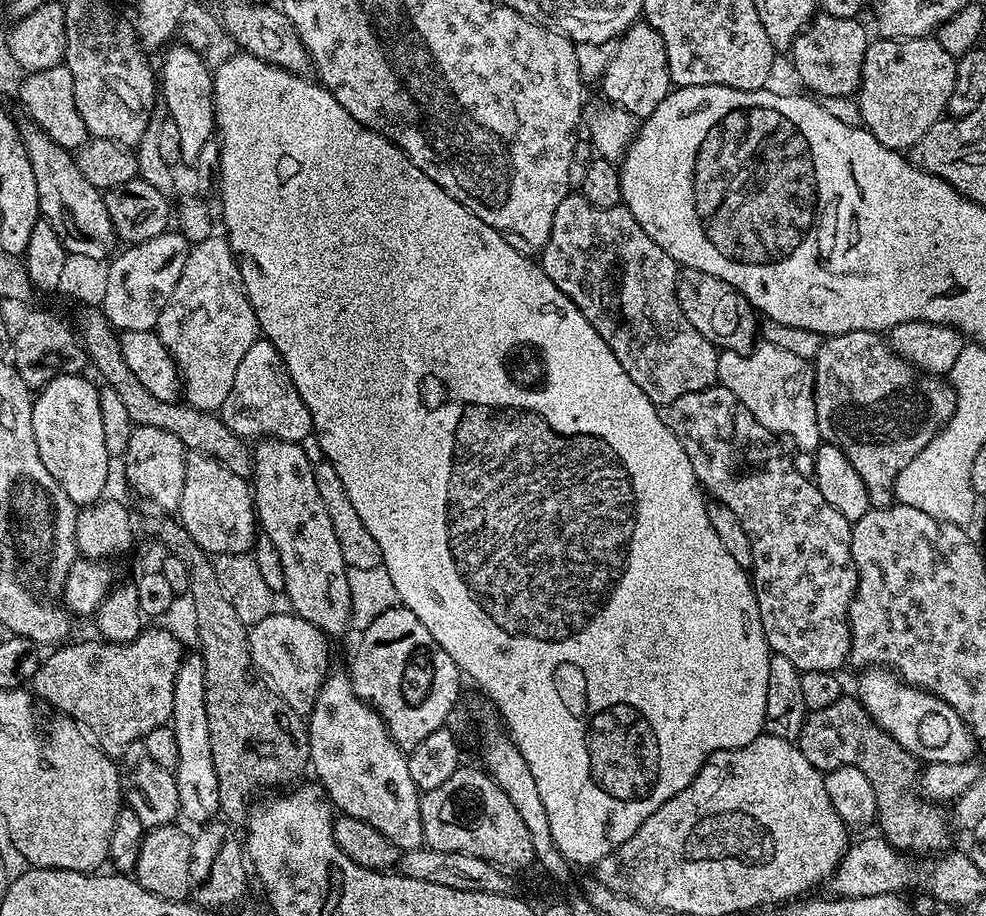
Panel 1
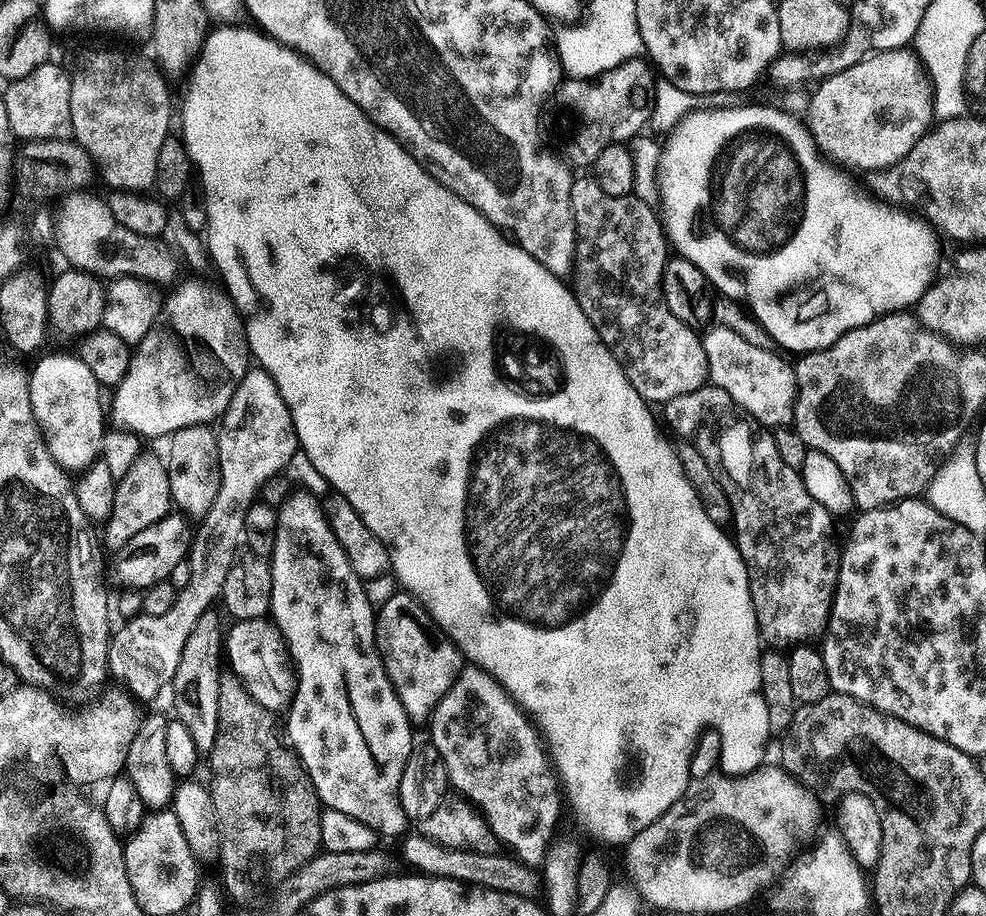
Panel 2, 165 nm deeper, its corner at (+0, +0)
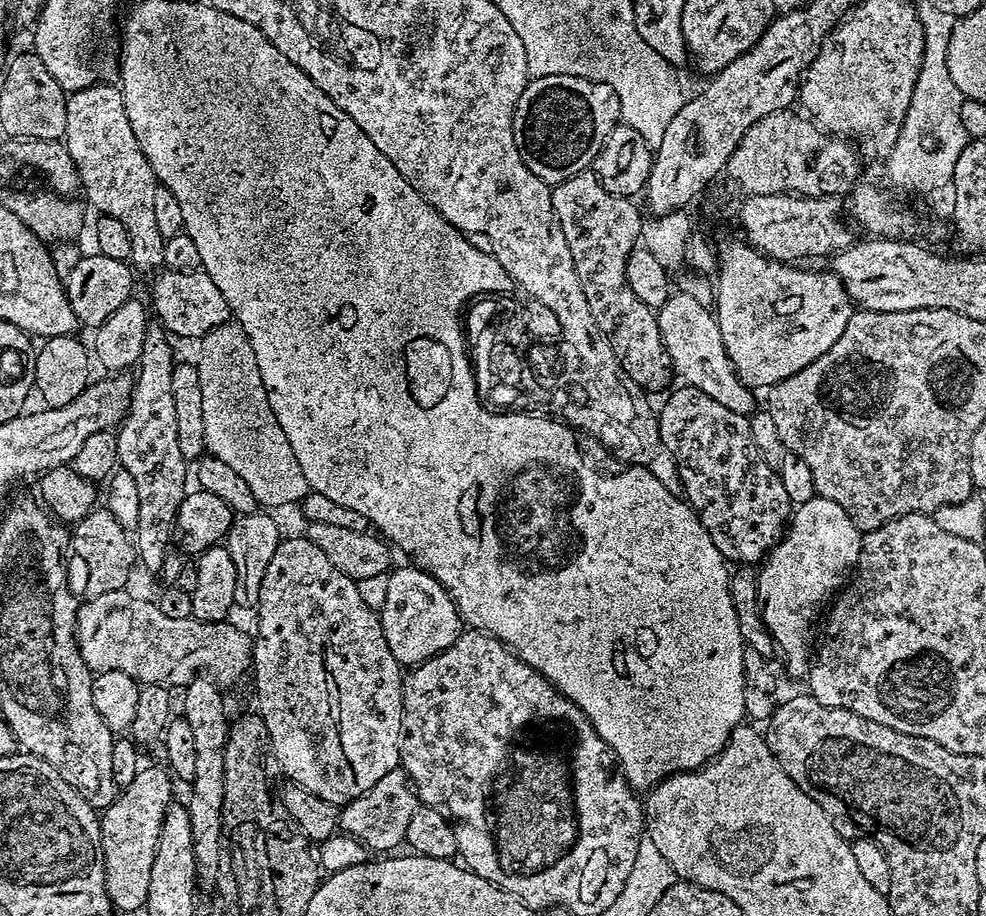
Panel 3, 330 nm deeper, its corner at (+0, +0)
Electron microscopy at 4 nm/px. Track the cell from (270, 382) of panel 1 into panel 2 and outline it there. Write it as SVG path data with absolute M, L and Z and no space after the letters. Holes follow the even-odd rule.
M259 366L249 367L236 384L220 426L221 428L216 432L220 485L218 494L214 494L214 506L210 506L210 510L194 528L192 549L188 551L187 559L190 566L190 582L185 588L177 591L174 606L170 606L166 614L161 616L141 614L132 619L125 619L120 624L121 628L111 633L108 642L108 670L111 679L116 679L125 688L121 688L125 693L131 694L140 702L154 699L163 688L165 691L171 685L174 674L178 670L178 662L182 658L182 646L186 646L186 638L190 638L190 630L194 630L194 622L198 622L198 618L215 605L212 604L215 600L217 603L223 597L226 574L230 574L230 566L236 561L238 555L236 547L241 547L242 544L246 510L257 499L264 483L270 478L281 475L285 471L283 468L291 462L292 455L297 455L298 452L296 431L292 426L288 407L282 402L282 396L274 386L274 380Z

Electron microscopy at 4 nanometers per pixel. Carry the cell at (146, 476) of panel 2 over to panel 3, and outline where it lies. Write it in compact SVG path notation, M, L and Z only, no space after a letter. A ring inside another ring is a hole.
M100 506L75 521L70 532L70 548L76 551L78 559L84 563L88 571L88 593L89 597L98 594L110 594L127 589L128 579L132 576L132 567L137 567L138 557L136 546L129 529L121 526L114 518L114 514L107 507Z

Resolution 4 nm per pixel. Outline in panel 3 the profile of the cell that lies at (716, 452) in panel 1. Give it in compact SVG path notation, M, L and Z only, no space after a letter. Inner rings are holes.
M673 387L667 393L668 401L659 405L658 415L662 442L675 458L680 481L684 483L683 499L695 510L725 560L737 560L735 563L740 566L759 565L783 540L794 511L792 499L786 494L786 486L782 486L779 471L766 463L758 446L754 446L752 421L748 416L726 410L722 402L714 402L714 398L710 398L710 394L702 394L702 390L679 387Z

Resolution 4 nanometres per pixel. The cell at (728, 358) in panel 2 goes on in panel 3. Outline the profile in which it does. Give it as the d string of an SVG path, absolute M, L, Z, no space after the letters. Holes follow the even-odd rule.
M677 291L658 309L656 321L668 356L672 359L675 375L679 379L681 376L684 379L681 381L687 387L702 390L702 394L710 394L714 402L722 402L726 410L734 410L743 416L757 411L758 404L752 397L755 396L753 389L736 373L736 367L732 365L732 359L724 349L720 327L709 305L690 298L690 294Z

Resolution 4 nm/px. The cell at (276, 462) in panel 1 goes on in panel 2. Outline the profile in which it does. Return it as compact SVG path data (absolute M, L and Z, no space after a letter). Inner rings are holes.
M296 492L293 496L291 493L284 503L276 509L276 537L274 538L274 550L270 557L270 567L272 569L270 619L280 633L287 659L294 669L295 684L297 680L296 692L294 684L294 691L286 705L288 717L282 720L282 728L286 733L287 743L296 753L301 766L308 771L308 777L314 786L316 797L319 798L324 808L342 810L342 814L350 814L350 818L358 818L358 822L366 822L366 826L373 828L381 837L396 836L403 830L404 824L406 825L406 817L404 811L400 809L400 800L396 791L400 785L402 770L414 751L414 745L412 745L414 724L413 721L409 720L406 710L384 669L384 663L376 645L376 612L364 589L365 581L361 580L359 574L350 566L342 546L338 546L338 538L334 538L334 532L330 530L328 520L324 517L321 501L319 499L315 500L310 493Z

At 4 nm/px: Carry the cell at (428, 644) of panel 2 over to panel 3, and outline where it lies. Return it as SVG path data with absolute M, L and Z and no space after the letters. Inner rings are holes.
M415 566L393 567L388 577L390 587L378 615L386 646L390 646L396 661L401 666L415 666L449 648L461 634L462 621L448 591L429 572Z

